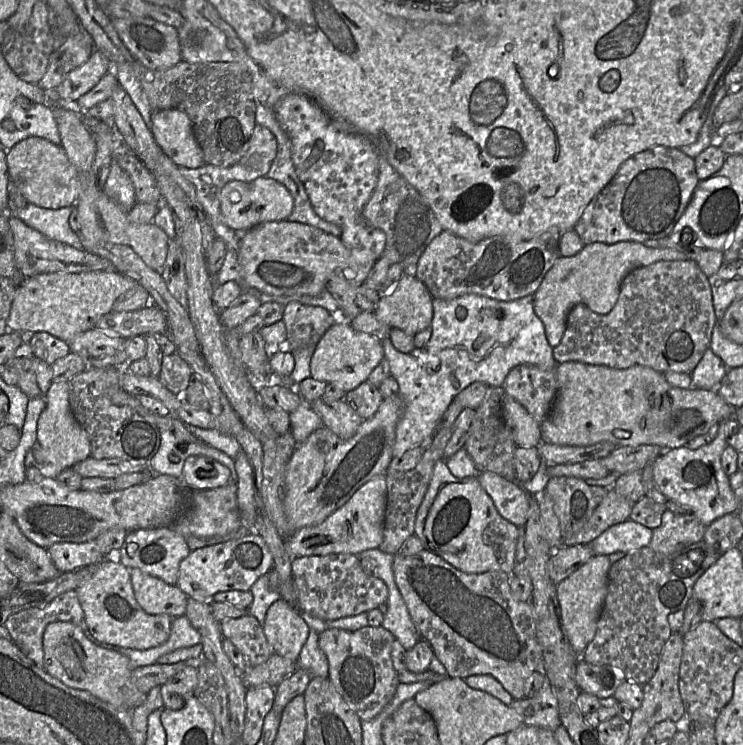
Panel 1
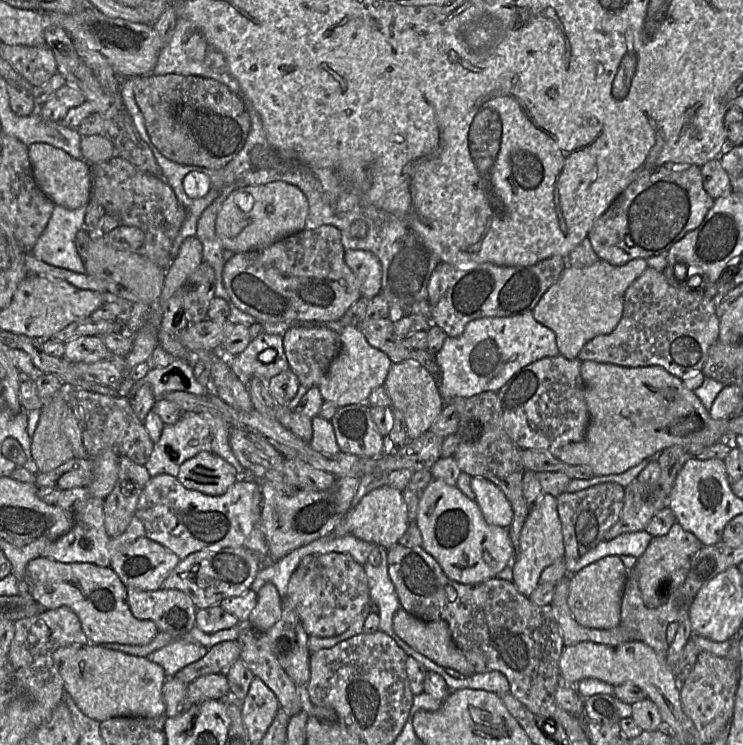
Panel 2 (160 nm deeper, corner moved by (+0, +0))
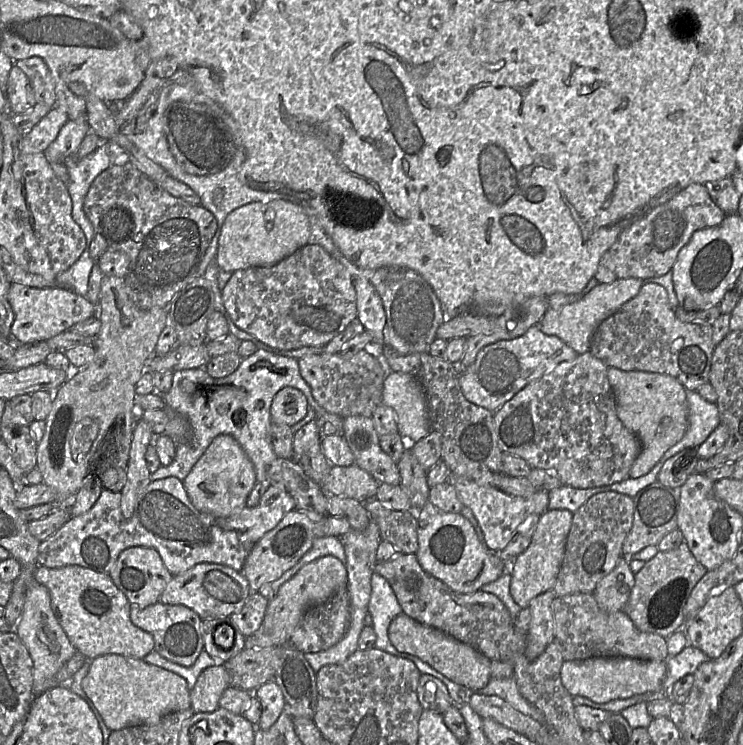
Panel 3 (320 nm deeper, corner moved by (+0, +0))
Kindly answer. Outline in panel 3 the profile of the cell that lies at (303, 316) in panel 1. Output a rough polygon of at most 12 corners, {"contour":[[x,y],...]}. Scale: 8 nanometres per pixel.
{"contour":[[376,352],[310,354],[314,399],[342,418],[372,417],[387,368]]}

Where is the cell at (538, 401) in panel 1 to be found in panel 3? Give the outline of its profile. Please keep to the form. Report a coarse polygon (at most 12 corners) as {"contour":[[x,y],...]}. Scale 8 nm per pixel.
{"contour":[[587,352],[493,414],[502,452],[595,488],[641,444]]}

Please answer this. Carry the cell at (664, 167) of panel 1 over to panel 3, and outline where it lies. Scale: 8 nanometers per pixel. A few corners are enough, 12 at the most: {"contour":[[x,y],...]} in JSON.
{"contour":[[690,184],[618,236],[617,278],[671,271],[697,230],[725,213]]}

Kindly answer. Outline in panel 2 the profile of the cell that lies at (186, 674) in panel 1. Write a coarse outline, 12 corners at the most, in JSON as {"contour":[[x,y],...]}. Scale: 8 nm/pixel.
{"contour":[[207,674],[187,684],[192,705],[230,698],[225,674]]}

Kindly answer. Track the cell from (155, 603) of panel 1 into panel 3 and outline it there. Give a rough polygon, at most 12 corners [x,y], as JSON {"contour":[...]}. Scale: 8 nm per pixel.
{"contour":[[160,600],[130,604],[134,625],[166,659],[192,666],[204,649],[202,619]]}

